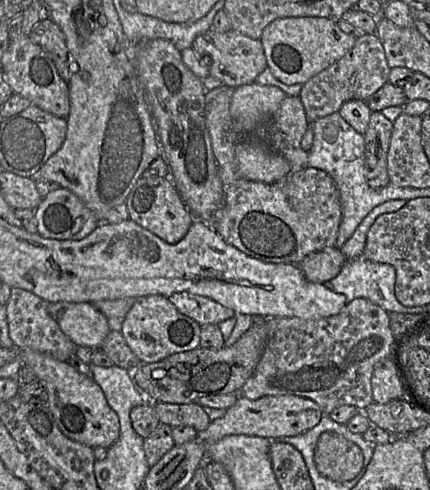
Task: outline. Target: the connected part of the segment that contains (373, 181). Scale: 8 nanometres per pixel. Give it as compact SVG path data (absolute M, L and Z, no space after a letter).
M374 111L364 134L364 175L373 189L383 189L390 183L387 171L387 155L393 123L382 112Z

